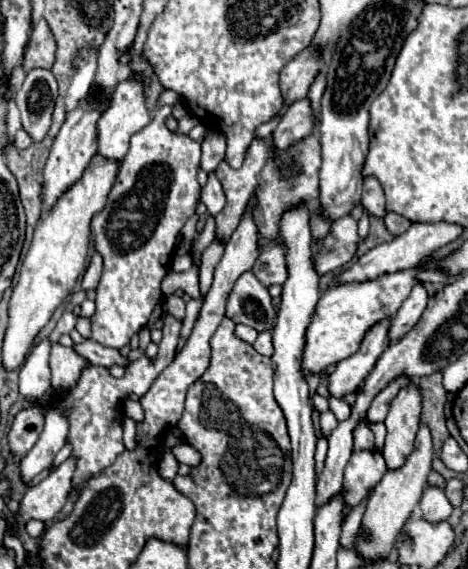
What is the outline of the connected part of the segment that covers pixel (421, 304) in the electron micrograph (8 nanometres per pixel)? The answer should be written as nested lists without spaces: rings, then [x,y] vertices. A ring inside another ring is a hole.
[[[423,284],[413,286],[409,298],[401,304],[399,312],[393,316],[391,320],[391,332],[389,332],[389,342],[397,342],[399,338],[403,338],[421,318],[421,314],[427,308],[427,290]]]

